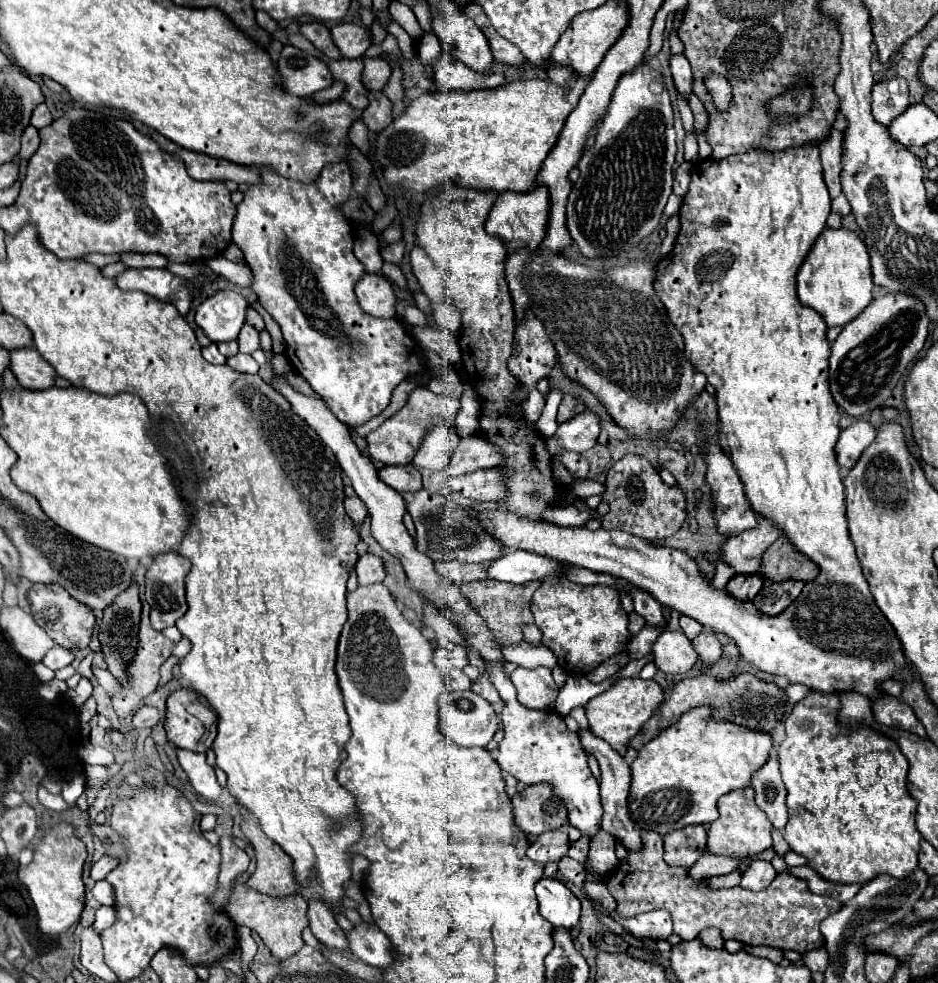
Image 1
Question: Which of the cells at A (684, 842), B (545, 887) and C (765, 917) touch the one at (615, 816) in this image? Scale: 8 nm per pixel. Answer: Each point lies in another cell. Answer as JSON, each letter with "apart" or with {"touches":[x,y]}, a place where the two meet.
{"A":"apart","B":"apart","C":{"touches":[641,845]}}

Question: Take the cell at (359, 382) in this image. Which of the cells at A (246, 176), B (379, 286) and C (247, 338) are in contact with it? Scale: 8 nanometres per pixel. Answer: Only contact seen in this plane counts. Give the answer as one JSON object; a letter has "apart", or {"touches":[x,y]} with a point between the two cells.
{"A":{"touches":[260,179]},"B":{"touches":[362,308]},"C":"apart"}

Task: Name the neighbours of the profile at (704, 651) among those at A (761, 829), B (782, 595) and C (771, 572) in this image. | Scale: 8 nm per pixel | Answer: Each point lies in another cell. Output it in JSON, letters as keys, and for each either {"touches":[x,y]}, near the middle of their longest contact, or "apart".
{"A":"apart","B":"apart","C":"apart"}

